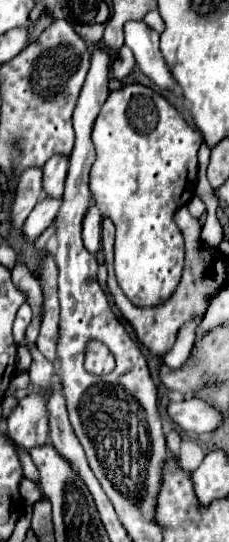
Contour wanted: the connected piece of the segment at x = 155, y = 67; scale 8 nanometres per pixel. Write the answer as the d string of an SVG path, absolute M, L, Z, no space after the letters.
M127 22L125 46L133 50L137 68L159 88L175 86L175 80L171 80L171 72L167 72L167 64L163 64L163 56L159 52L159 34L153 28L149 28L145 22Z

